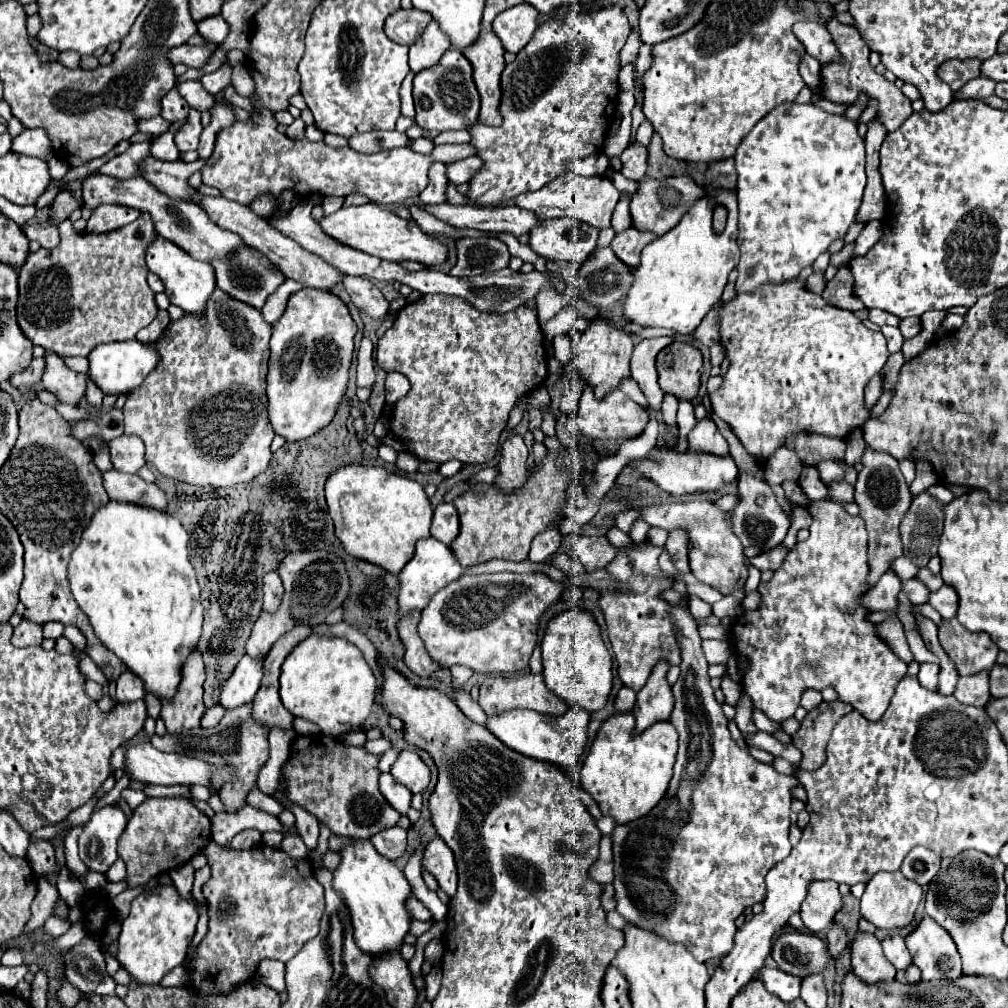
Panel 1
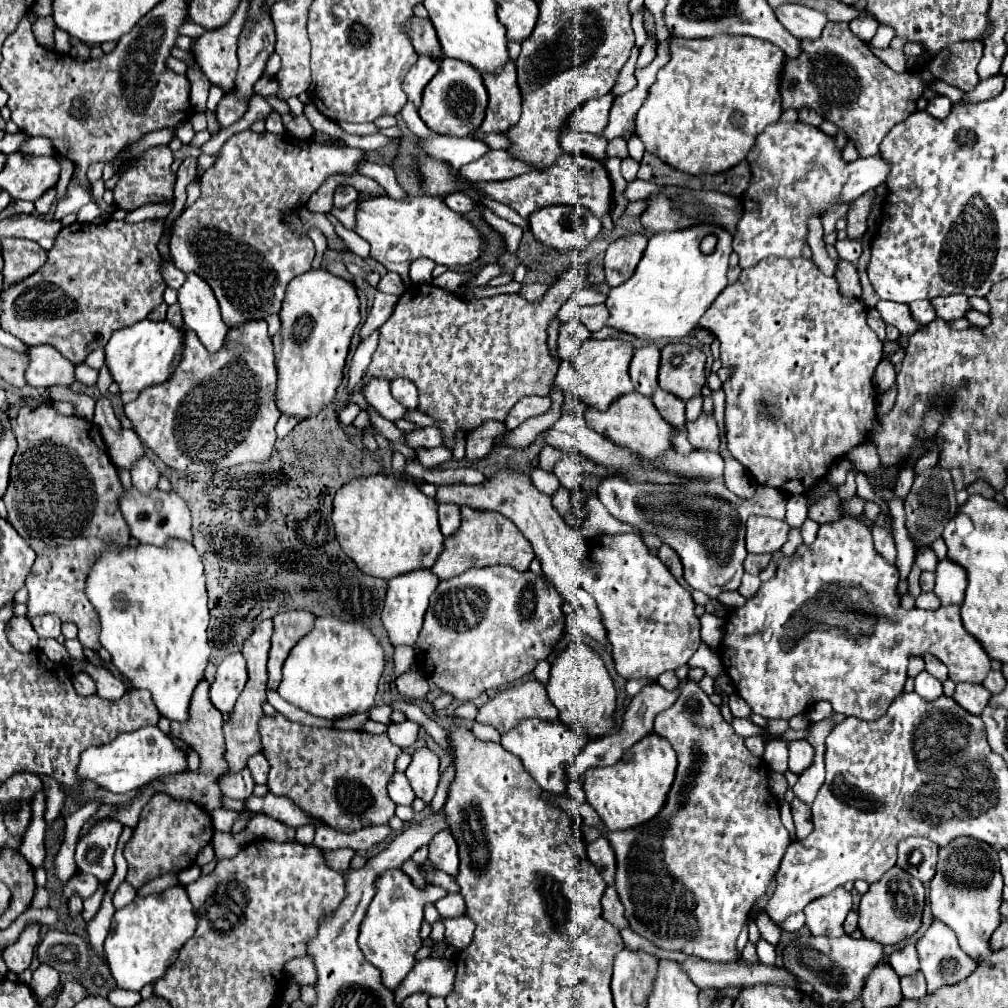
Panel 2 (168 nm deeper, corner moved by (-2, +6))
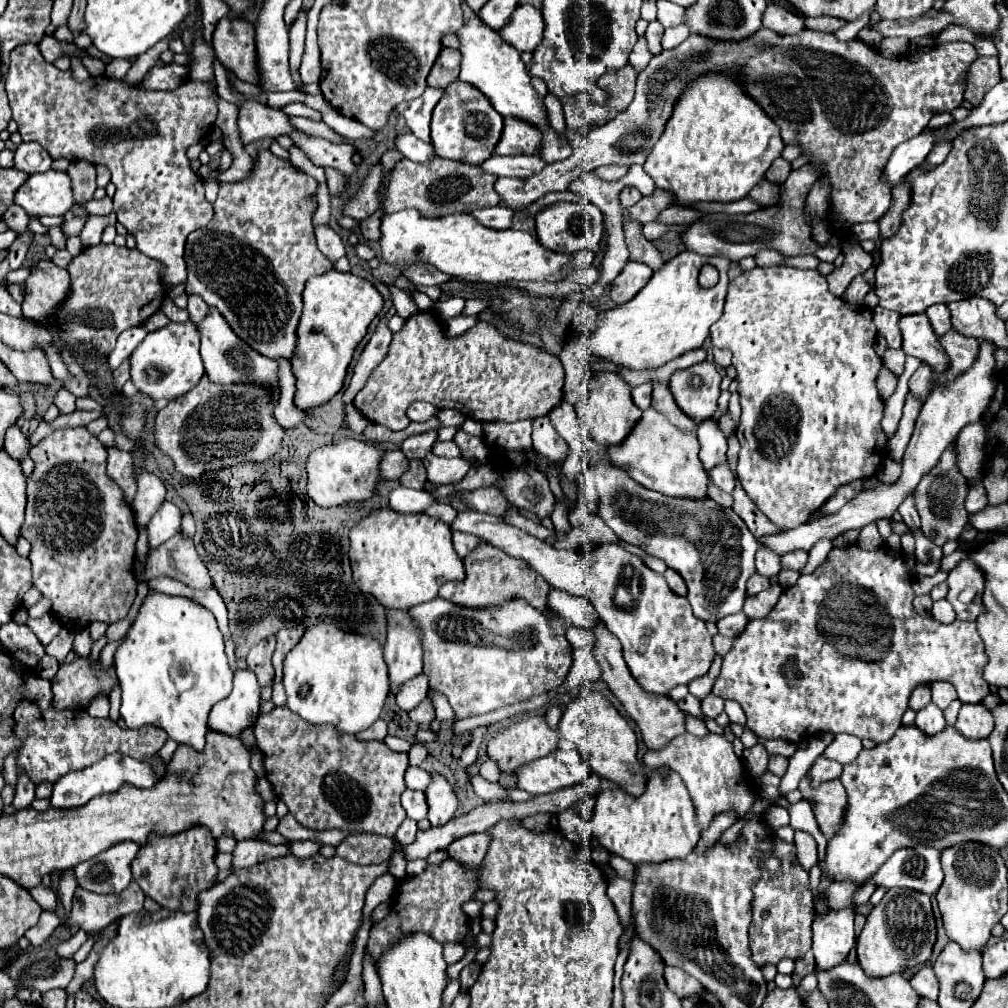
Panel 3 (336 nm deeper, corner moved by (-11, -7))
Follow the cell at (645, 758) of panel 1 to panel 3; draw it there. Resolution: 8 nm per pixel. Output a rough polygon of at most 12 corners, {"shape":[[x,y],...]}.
{"shape":[[677,772],[599,792],[593,838],[633,864],[701,838]]}

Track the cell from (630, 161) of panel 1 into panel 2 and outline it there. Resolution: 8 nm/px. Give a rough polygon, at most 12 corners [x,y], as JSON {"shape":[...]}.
{"shape":[[630,157],[622,161],[622,177],[634,181],[638,163]]}

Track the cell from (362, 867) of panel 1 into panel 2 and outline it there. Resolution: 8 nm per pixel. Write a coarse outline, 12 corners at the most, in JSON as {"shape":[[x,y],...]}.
{"shape":[[400,869],[376,881],[358,945],[398,989],[422,947],[424,903],[448,891],[416,889]]}

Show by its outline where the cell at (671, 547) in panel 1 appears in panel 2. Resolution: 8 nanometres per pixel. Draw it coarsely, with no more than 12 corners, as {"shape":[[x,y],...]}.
{"shape":[[662,545],[658,559],[668,567],[668,571],[682,579],[682,563],[676,551]]}

